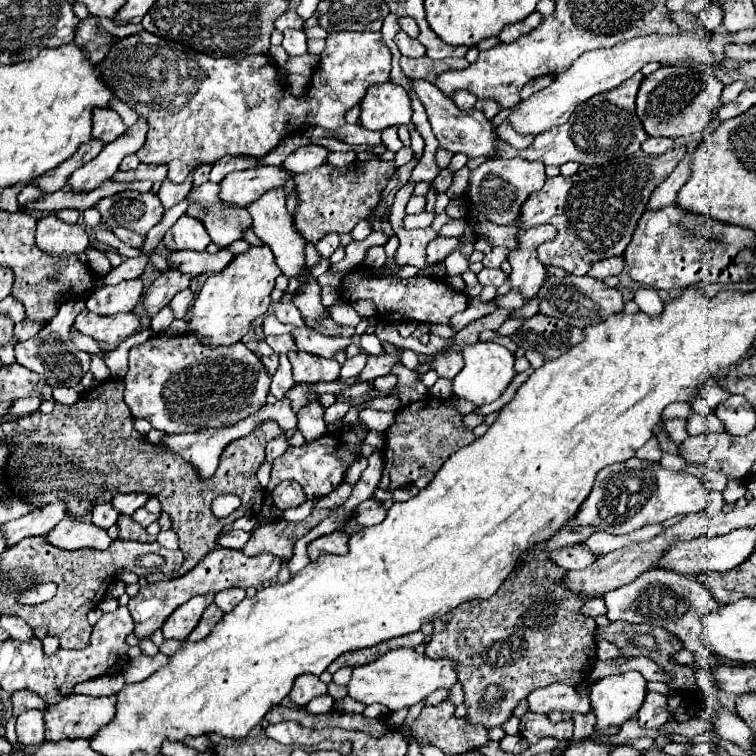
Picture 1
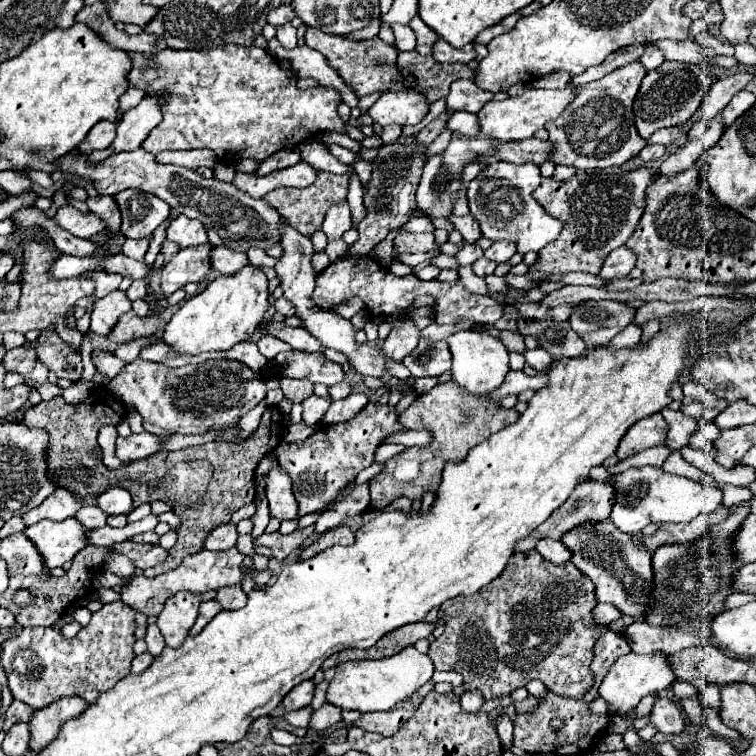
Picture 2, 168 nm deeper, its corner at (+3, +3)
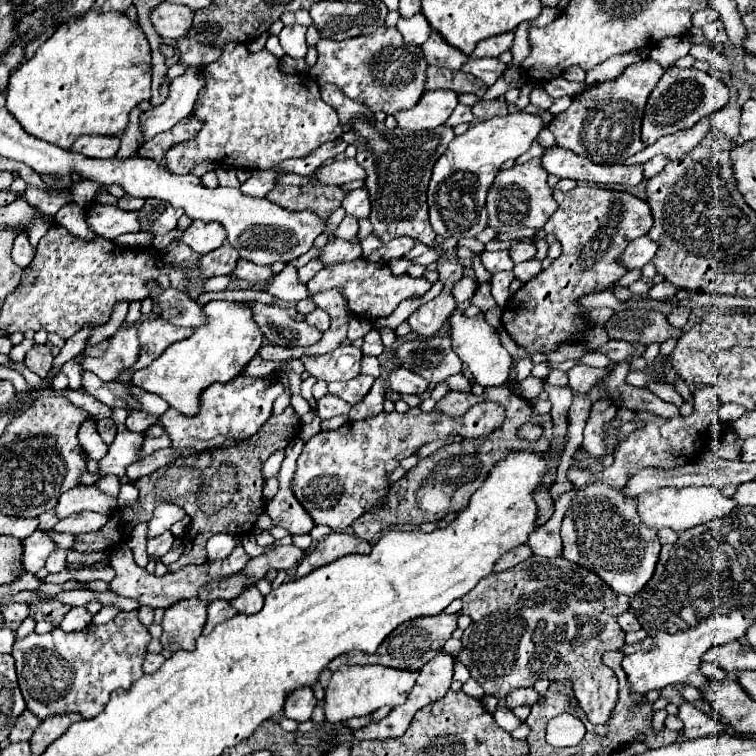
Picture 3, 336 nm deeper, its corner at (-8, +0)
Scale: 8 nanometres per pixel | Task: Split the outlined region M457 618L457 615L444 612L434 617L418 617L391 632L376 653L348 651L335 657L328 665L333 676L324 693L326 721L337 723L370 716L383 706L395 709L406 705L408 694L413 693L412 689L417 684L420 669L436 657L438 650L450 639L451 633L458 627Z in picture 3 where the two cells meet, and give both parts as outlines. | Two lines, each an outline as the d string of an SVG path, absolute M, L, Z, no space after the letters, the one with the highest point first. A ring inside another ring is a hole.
M444 612L434 617L418 617L416 620L403 623L383 640L376 653L367 654L363 651L348 651L344 655L337 656L329 662L328 669L334 672L340 665L383 665L395 669L407 669L416 671L422 669L433 657L436 657L438 650L447 642L457 629L457 615L445 614Z
M340 665L325 688L326 721L337 723L354 717L370 716L383 706L395 709L406 705L408 694L413 693L412 689L417 684L419 675L420 670L395 669L383 665Z

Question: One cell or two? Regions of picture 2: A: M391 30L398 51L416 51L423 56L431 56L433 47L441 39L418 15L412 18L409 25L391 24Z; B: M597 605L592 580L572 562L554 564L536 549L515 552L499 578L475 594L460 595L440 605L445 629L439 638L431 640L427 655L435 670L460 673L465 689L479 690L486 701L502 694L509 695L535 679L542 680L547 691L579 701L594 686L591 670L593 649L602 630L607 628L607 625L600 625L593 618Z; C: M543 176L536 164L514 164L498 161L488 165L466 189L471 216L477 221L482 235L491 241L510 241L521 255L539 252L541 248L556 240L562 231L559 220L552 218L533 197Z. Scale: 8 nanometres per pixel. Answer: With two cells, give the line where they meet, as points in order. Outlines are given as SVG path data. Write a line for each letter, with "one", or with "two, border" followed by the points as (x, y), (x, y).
A: two, border (409, 24), (415, 36), (415, 50)
B: one
C: one

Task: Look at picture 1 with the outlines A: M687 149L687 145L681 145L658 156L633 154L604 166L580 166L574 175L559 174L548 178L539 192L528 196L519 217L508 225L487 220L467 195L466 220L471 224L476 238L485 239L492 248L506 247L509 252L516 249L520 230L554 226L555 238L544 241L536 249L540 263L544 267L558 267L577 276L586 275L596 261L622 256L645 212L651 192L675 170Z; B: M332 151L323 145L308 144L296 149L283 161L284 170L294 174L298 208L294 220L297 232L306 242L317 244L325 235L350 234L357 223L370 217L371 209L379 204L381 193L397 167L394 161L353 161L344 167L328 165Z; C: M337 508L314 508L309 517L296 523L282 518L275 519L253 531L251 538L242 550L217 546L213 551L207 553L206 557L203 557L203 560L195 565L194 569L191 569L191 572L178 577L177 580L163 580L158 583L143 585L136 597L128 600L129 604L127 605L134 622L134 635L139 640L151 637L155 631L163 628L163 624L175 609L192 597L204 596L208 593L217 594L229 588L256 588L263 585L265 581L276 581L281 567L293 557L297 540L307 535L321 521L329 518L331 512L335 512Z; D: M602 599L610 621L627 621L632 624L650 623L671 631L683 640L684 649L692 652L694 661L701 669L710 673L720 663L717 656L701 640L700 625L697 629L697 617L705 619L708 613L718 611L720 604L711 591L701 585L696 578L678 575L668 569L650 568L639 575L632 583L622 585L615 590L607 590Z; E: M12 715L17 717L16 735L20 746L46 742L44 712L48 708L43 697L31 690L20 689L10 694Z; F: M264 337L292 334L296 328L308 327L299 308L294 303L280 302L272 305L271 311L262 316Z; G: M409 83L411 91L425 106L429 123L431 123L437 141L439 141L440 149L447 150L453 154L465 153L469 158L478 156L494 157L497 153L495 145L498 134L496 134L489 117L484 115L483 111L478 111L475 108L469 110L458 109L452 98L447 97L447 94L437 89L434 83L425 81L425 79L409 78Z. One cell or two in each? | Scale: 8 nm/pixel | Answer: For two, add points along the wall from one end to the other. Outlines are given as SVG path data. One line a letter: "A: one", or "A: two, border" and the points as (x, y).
A: one
B: two, border (326, 164), (321, 164), (311, 170), (294, 175)
C: two, border (242, 550), (243, 553), (248, 555), (269, 552), (274, 556), (278, 556), (284, 562)
D: one
E: two, border (45, 709), (28, 708), (17, 717)
F: two, border (270, 311), (281, 321), (295, 328)
G: one

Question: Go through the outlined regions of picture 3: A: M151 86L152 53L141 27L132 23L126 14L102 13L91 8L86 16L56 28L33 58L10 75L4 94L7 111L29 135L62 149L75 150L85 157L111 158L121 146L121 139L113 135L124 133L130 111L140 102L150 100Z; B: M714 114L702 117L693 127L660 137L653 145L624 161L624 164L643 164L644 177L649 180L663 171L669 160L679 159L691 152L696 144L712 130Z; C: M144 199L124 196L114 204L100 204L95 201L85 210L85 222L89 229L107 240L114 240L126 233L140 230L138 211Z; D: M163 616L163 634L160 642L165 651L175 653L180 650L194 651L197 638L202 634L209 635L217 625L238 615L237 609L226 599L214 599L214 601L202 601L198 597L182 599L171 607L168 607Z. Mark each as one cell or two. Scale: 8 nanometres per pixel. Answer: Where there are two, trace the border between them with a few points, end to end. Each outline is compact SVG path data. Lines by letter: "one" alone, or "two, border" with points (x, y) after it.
A: two, border (112, 135), (83, 134), (74, 141), (70, 147), (71, 149)
B: two, border (669, 159), (665, 155), (657, 154), (643, 164)
C: two, border (114, 203), (124, 210), (137, 211)
D: two, border (208, 602), (206, 618), (202, 633)

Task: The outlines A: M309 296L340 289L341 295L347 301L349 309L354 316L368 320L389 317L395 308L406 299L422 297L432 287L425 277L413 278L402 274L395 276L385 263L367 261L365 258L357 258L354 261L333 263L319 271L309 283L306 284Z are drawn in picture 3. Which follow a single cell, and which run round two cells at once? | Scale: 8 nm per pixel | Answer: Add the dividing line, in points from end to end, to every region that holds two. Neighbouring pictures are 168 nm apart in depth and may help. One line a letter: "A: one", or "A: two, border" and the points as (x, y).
A: one

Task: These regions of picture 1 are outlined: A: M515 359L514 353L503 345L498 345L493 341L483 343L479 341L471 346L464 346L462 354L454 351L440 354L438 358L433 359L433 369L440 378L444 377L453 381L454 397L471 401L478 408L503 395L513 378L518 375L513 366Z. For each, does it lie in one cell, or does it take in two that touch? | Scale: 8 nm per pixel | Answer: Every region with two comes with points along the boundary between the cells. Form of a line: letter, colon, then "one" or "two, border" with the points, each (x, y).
A: two, border (462, 354), (463, 365), (452, 380)

